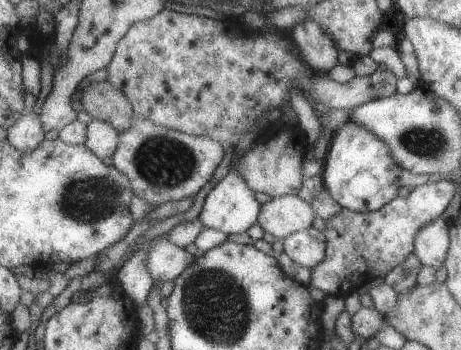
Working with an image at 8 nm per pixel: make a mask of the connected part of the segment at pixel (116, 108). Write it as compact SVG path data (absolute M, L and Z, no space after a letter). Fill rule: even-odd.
M106 80L84 86L80 88L80 103L89 116L108 122L117 132L123 132L131 126L136 116L129 100L120 90L113 88Z

